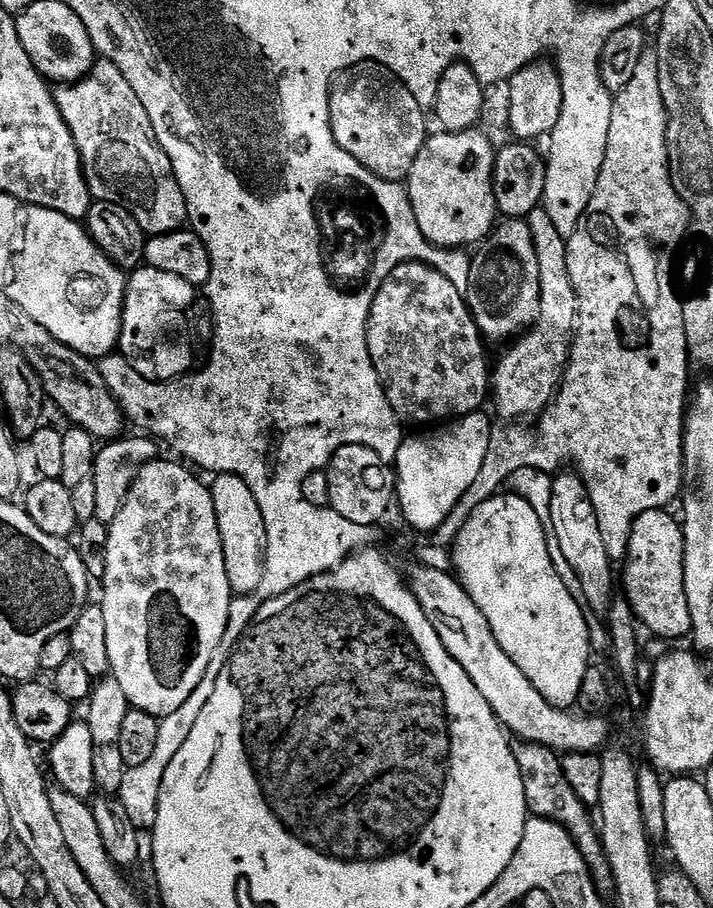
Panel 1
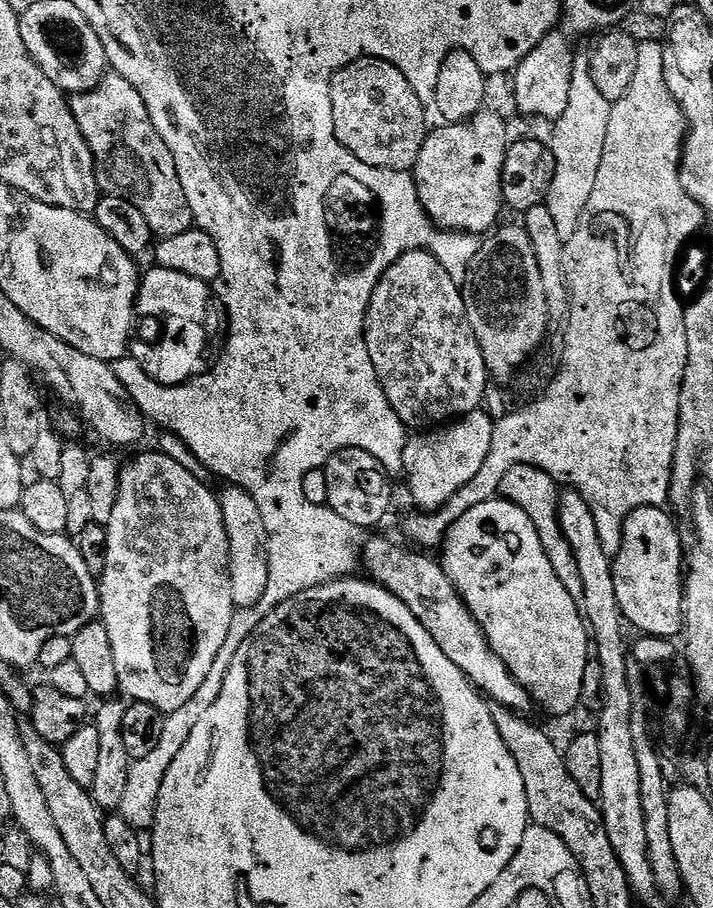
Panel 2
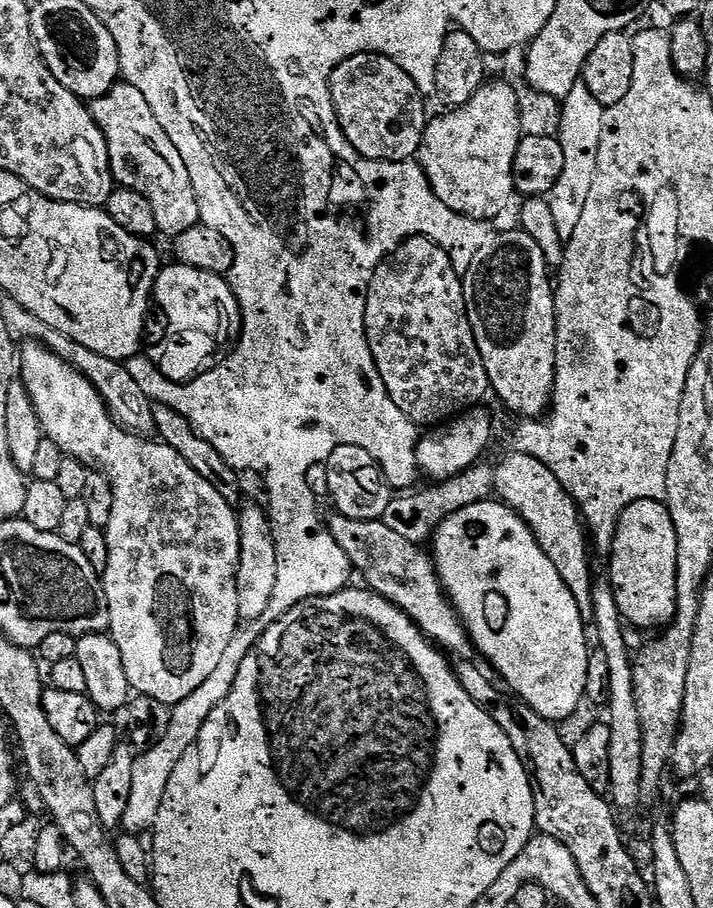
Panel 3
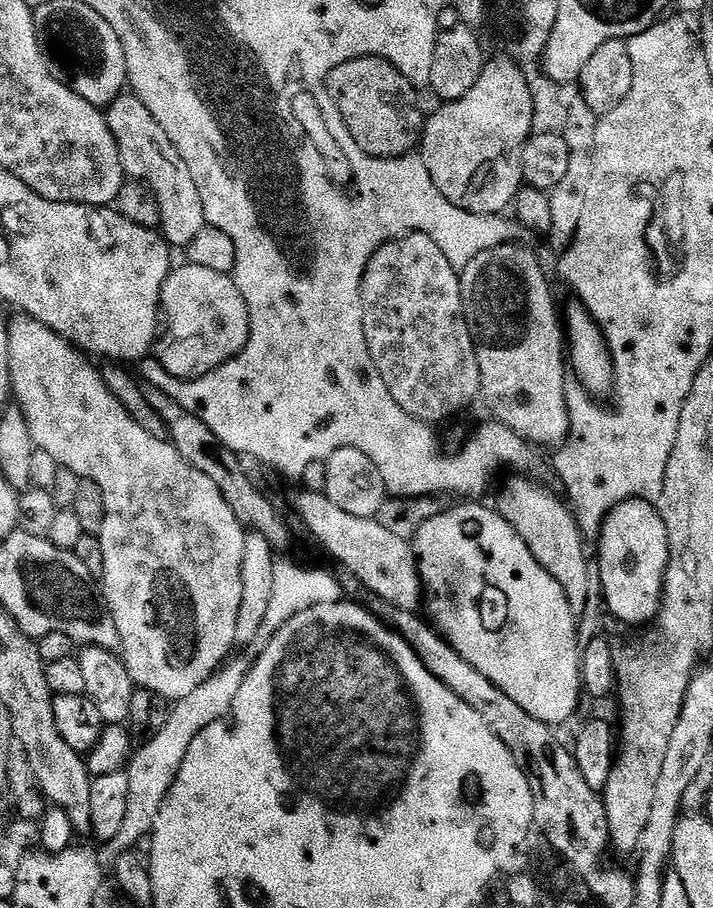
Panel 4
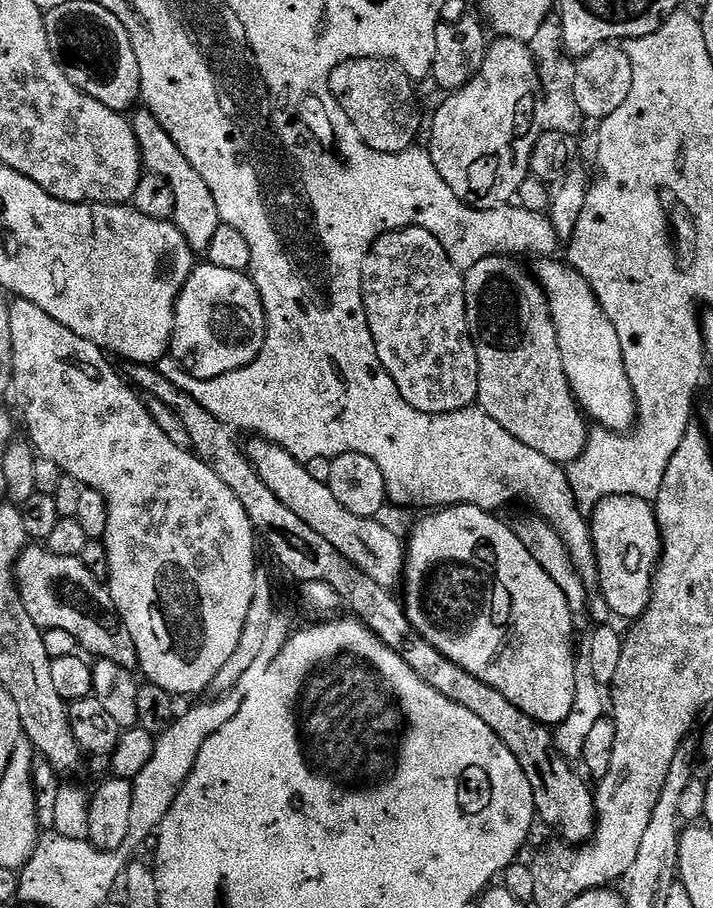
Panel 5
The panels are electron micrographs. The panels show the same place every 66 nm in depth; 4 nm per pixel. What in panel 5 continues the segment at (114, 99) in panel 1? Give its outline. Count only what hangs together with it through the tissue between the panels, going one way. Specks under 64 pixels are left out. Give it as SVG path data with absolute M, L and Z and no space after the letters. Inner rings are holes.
M147 110L139 111L131 113L130 123L140 147L143 167L151 175L163 181L172 192L173 214L171 221L175 224L176 229L184 235L193 253L207 253L210 238L214 238L214 234L221 226L220 215L214 206L214 198L210 194L206 182L202 182L202 178L194 170L194 166L190 166L190 162L184 157L180 147L170 138L170 134L166 134L166 130L160 125L158 118L154 118L154 114Z

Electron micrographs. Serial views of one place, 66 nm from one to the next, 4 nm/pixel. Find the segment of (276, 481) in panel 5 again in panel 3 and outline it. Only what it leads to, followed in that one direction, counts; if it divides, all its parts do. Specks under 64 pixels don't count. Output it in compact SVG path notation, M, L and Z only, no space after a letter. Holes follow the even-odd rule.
M339 514L333 517L333 520L327 521L330 534L358 576L365 580L363 583L406 613L433 644L447 653L453 652L456 658L471 657L474 652L472 639L468 637L468 631L464 629L452 601L440 584L431 555L421 545L406 542L406 538L390 530L383 520L355 520Z

